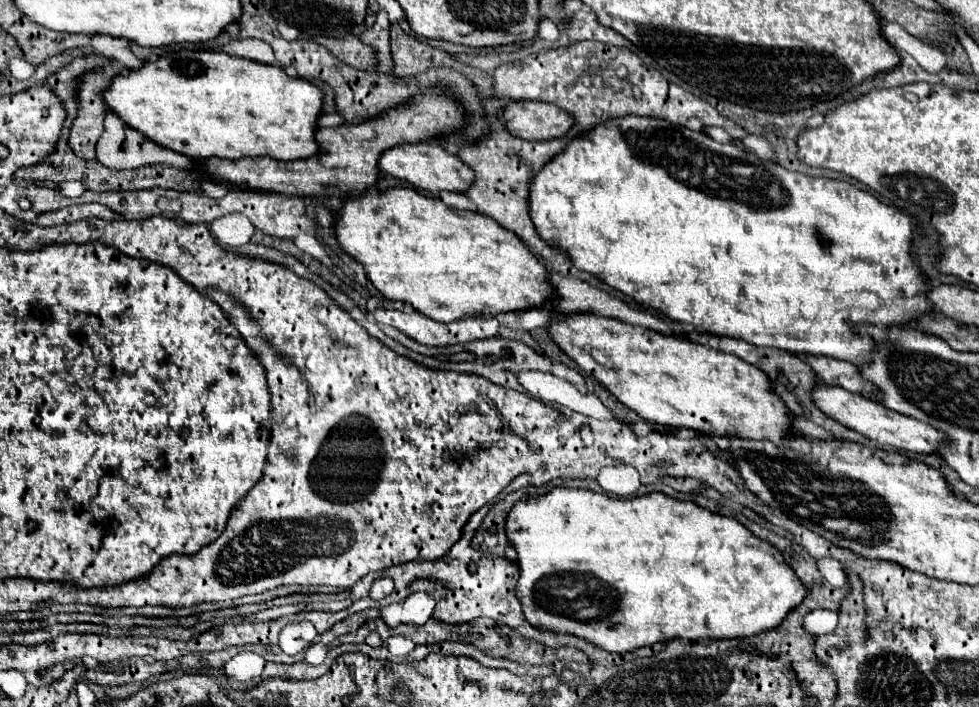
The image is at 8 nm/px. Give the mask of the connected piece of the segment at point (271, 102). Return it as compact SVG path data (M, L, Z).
M176 50L154 62L146 60L142 68L134 68L126 76L114 76L102 96L106 106L126 122L126 126L138 130L158 146L190 158L216 156L238 160L246 156L270 156L274 160L298 160L318 152L314 132L322 108L322 92L308 80L288 78L280 66L268 66L224 52Z

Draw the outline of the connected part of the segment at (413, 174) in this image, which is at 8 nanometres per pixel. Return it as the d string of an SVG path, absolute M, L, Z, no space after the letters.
M416 142L416 144L400 144L394 148L388 148L382 152L380 160L378 160L378 170L386 176L394 176L400 180L410 182L416 188L428 190L428 192L462 192L470 186L470 182L474 180L472 170L462 164L460 158L448 154L446 150L442 150L438 144L434 142Z

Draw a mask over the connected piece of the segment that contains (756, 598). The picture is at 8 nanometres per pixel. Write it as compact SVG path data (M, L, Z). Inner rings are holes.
M554 488L544 496L526 496L522 502L516 502L506 518L506 536L510 538L520 566L520 582L516 586L516 596L522 604L522 612L526 620L540 632L552 634L574 634L592 642L594 646L606 652L632 652L644 646L652 646L656 642L684 638L684 640L706 640L706 638L748 638L760 632L776 628L790 610L794 610L806 596L806 588L798 582L794 570L784 562L782 554L764 540L752 536L742 524L734 518L726 518L720 514L712 514L706 508L700 508L692 502L682 502L668 498L660 492L652 492L648 496L634 498L608 498L606 494L596 494L592 490L580 488Z

